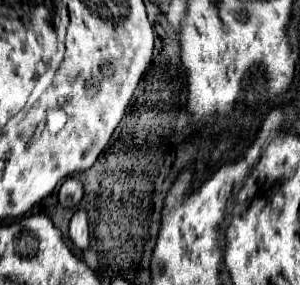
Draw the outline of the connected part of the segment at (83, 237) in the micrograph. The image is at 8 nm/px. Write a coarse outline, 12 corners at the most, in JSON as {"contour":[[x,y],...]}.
{"contour":[[77,210],[69,224],[69,238],[79,248],[89,246],[89,220]]}

